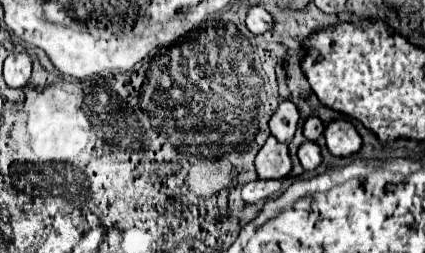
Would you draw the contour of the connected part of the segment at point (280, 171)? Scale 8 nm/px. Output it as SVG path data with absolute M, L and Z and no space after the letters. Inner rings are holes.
M268 137L256 159L256 171L260 179L284 179L292 171L292 157L284 143Z

